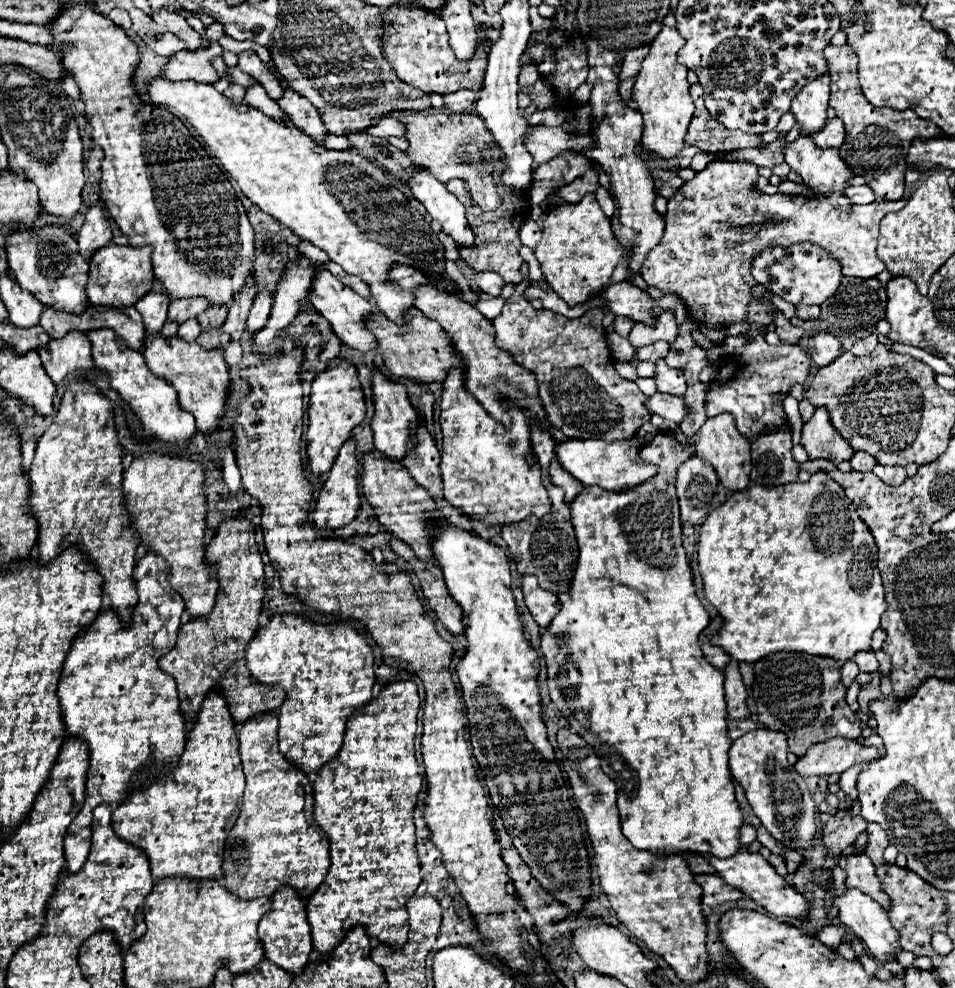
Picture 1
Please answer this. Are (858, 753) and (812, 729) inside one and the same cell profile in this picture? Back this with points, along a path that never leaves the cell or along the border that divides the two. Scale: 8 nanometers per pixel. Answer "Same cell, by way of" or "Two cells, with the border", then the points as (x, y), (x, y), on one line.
Two cells, with the border (799, 757), (805, 756), (806, 752), (808, 751), (808, 748), (811, 748), (814, 744), (825, 742), (830, 738), (855, 738)

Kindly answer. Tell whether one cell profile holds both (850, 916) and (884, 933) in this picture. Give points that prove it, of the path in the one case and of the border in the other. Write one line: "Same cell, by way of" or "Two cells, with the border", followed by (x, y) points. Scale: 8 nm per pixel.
Same cell, by way of (864, 928)

